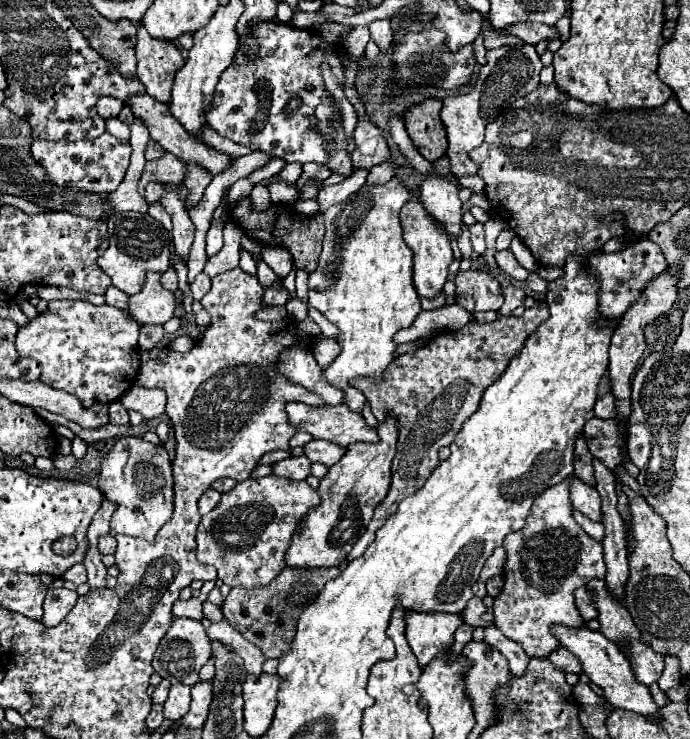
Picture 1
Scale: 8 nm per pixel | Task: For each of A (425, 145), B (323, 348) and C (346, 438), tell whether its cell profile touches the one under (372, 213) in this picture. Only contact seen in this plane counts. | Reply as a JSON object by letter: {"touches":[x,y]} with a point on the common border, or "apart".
{"A":"apart","B":{"touches":[334,358]},"C":{"touches":[351,408]}}

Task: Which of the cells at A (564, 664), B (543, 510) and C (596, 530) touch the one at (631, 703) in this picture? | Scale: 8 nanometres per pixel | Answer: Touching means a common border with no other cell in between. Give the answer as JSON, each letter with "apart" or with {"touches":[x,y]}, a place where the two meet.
{"A":{"touches":[575,656]},"B":{"touches":[564,626]},"C":"apart"}

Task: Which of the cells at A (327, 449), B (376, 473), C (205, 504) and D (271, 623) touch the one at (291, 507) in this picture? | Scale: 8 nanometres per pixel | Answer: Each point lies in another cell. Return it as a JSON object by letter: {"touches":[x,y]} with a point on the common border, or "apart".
{"A":"apart","B":{"touches":[300,526]},"C":{"touches":[214,507]},"D":{"touches":[259,587]}}

